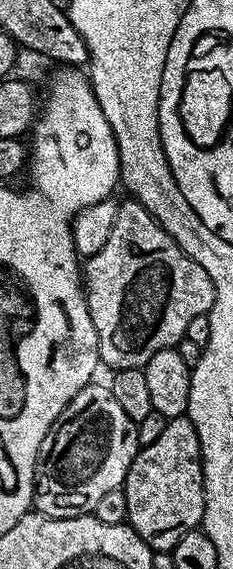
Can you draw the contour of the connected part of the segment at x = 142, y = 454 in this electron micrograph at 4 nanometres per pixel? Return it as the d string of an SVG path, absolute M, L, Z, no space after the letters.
M169 418L162 428L162 436L158 436L158 440L154 440L154 444L146 444L136 451L134 460L128 469L128 475L124 478L122 487L126 492L126 508L128 509L127 525L134 528L134 532L138 532L138 536L142 536L142 540L146 540L146 544L152 551L173 550L178 544L178 540L182 540L182 536L186 536L186 532L197 529L204 521L204 464L200 461L200 441L198 440L198 432L194 428L194 424L189 418Z

